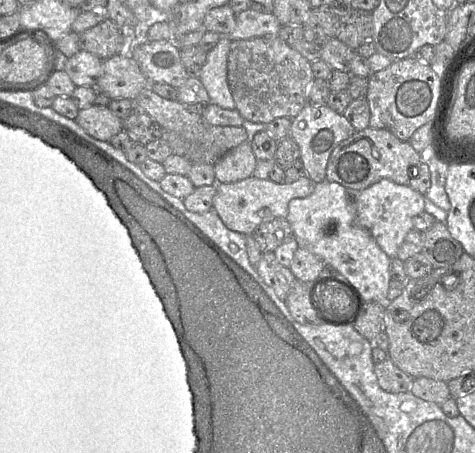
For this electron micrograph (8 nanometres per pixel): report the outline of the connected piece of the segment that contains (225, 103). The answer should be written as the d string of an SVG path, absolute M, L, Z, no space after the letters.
M222 36L218 44L208 52L206 62L198 74L205 89L208 92L210 103L216 104L225 109L235 109L235 102L228 83L228 55L232 39L229 36Z

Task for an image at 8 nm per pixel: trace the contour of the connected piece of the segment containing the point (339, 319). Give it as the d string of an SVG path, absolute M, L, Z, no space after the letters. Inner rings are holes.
M330 281L317 290L324 315L331 324L347 324L359 316L360 301L343 284Z

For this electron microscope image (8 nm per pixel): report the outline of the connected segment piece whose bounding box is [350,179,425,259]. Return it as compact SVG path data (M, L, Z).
M382 179L359 192L350 193L358 225L372 235L390 259L397 258L398 249L406 234L413 229L413 218L425 211L424 196L409 185L399 185L388 179Z

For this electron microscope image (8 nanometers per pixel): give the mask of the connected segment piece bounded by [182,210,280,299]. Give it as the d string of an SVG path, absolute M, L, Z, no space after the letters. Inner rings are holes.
M210 210L205 213L195 213L191 211L182 213L184 213L184 215L207 238L249 272L272 299L280 299L274 292L273 288L264 282L258 272L257 265L251 264L246 249L247 235L232 231L226 227L215 210Z

